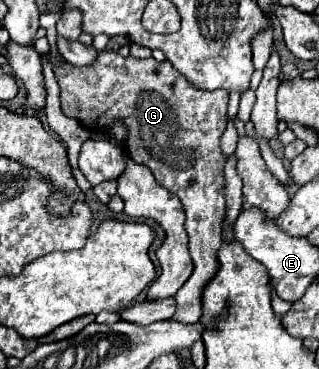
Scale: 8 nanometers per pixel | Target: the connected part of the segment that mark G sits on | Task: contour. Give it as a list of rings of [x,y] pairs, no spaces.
[[[102,50],[94,64],[86,68],[60,62],[52,54],[50,64],[60,86],[64,116],[78,120],[88,130],[98,128],[100,132],[108,132],[120,120],[128,130],[126,154],[136,164],[150,168],[156,182],[180,198],[186,212],[188,250],[194,272],[174,296],[176,312],[172,320],[182,324],[198,322],[202,314],[200,294],[218,270],[216,252],[222,244],[222,220],[226,214],[224,164],[228,156],[220,150],[220,136],[226,130],[228,92],[194,88],[170,62],[122,58],[110,50]]]

